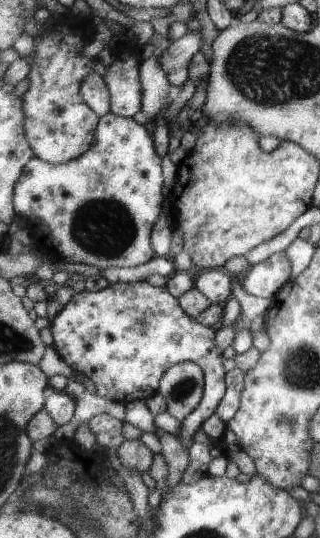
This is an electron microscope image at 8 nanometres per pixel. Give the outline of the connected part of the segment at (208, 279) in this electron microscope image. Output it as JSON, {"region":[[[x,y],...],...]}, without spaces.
{"region":[[[206,269],[196,281],[196,288],[213,304],[224,305],[233,295],[233,278],[224,269]]]}

